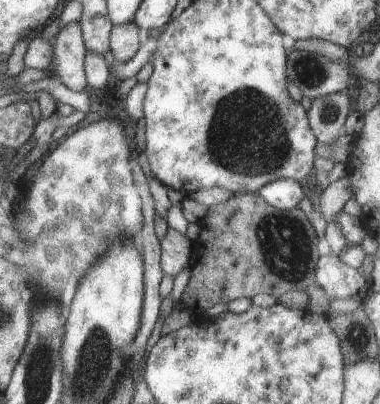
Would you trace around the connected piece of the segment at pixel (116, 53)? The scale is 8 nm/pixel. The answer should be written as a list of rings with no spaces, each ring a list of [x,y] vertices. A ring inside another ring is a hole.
[[[134,21],[112,26],[110,51],[114,61],[129,61],[140,48],[144,33]]]

